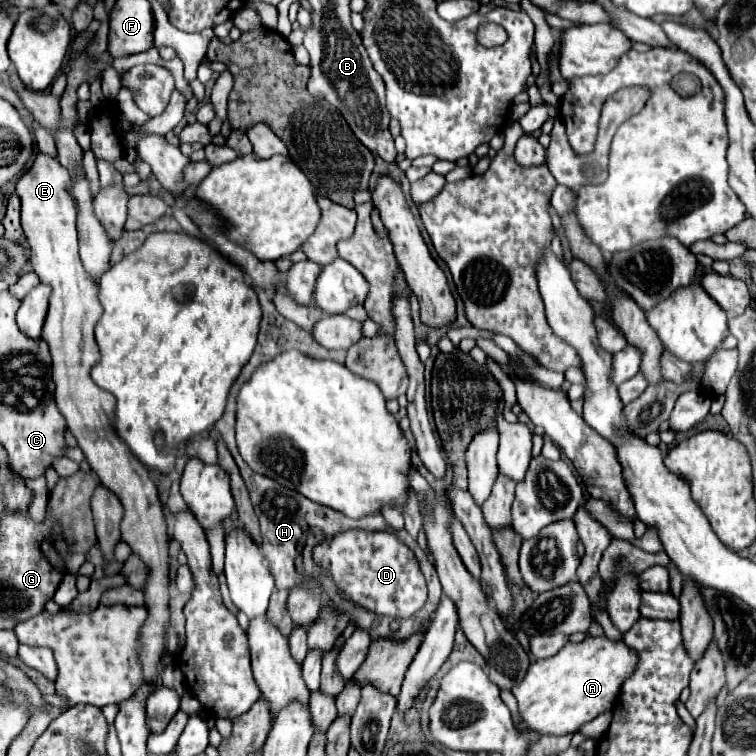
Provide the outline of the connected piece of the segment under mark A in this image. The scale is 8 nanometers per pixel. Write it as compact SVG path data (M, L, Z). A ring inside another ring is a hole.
M586 636L582 642L568 642L556 656L536 660L530 668L526 678L514 686L512 694L518 696L518 706L520 706L520 716L524 720L524 726L530 730L536 730L540 736L544 734L568 734L568 732L578 732L578 728L584 722L594 720L598 714L612 710L614 700L620 694L620 688L628 676L636 670L638 664L638 652L628 648L624 640L610 640L608 636Z

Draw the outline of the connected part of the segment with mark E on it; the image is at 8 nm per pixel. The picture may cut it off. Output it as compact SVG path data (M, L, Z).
M38 152L34 164L18 178L16 182L16 194L22 200L22 228L24 228L24 236L26 242L30 246L32 252L32 270L38 274L38 278L48 284L52 288L52 296L50 296L50 308L48 308L48 316L42 328L42 340L46 340L46 344L50 346L50 356L52 356L52 380L56 384L54 390L54 400L62 412L62 416L66 418L68 430L76 436L78 446L82 448L82 452L86 454L86 460L90 462L92 470L98 474L100 482L110 488L122 502L124 506L124 518L122 518L122 540L126 544L130 544L130 548L146 562L150 574L148 574L148 582L146 582L146 604L148 604L148 620L142 628L142 650L140 650L140 660L144 666L144 682L150 682L156 678L158 672L158 664L160 658L164 654L164 640L166 640L166 628L170 622L170 614L168 614L168 602L170 602L170 592L168 592L168 570L170 570L170 538L168 538L168 520L166 514L162 510L160 498L158 498L158 490L156 484L150 476L148 468L142 468L142 464L136 460L136 456L132 456L132 452L128 452L128 446L124 444L124 440L120 440L120 436L116 436L116 432L112 432L112 416L116 410L116 398L110 392L104 392L90 376L92 364L96 364L96 360L100 360L100 350L96 348L96 340L92 336L96 322L102 316L102 306L98 300L98 286L94 284L94 280L86 274L80 256L78 256L78 228L76 228L76 200L72 200L72 196L68 196L68 184L70 184L70 174L66 168L60 166L60 162L52 156L46 156L42 152Z

